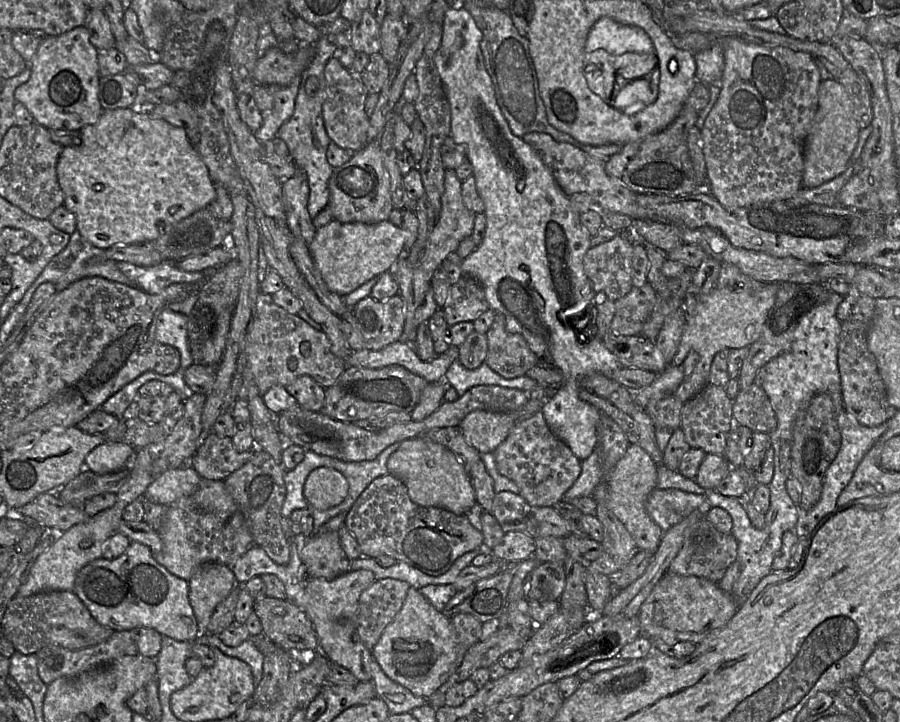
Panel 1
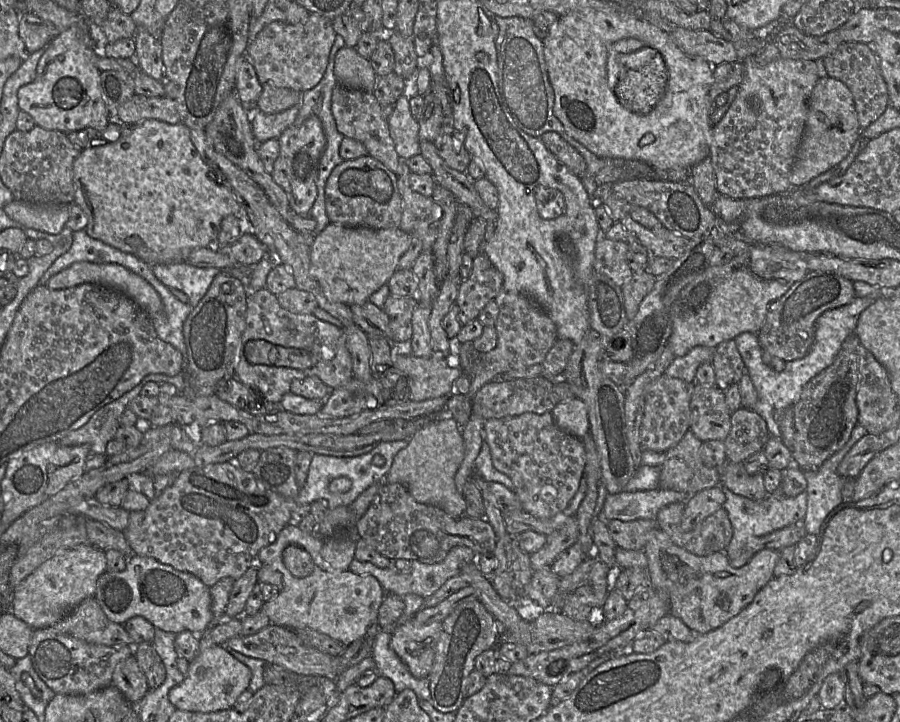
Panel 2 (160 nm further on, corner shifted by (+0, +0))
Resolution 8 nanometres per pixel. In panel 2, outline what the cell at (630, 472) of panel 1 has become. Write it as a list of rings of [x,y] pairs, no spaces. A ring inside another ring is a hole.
[[[659,527],[647,535],[643,552],[648,560],[648,583],[667,594],[669,614],[679,618],[694,634],[706,634],[738,615],[773,577],[779,551],[763,549],[742,567],[730,565],[725,552],[696,556],[675,545]]]

